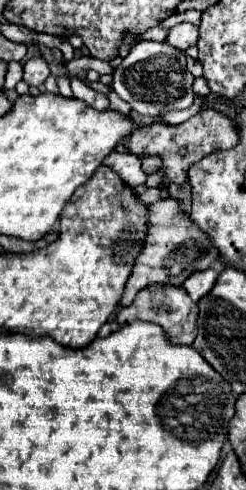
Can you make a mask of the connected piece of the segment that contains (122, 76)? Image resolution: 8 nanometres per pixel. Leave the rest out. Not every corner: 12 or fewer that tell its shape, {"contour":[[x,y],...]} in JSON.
{"contour":[[141,41],[113,73],[113,91],[159,117],[193,105],[185,53]]}

